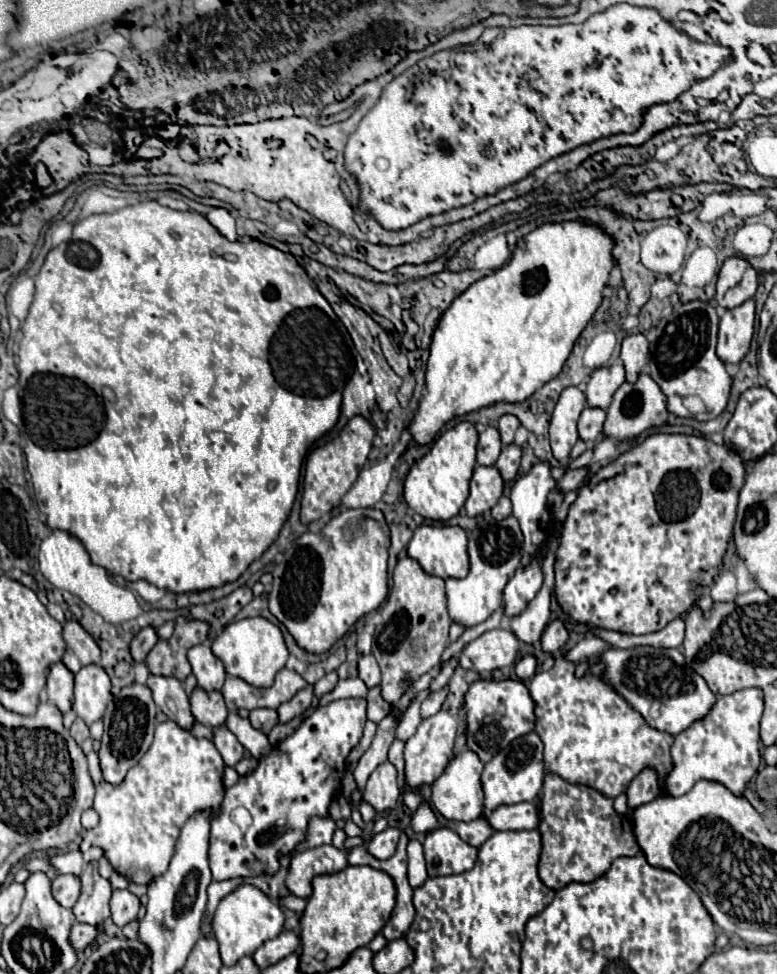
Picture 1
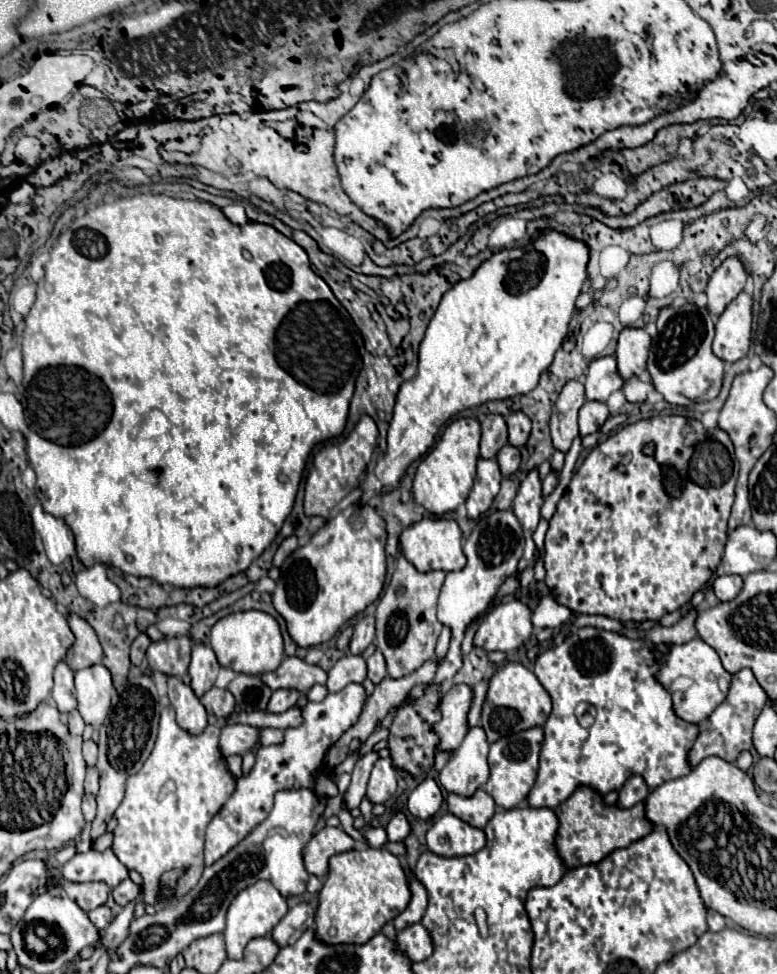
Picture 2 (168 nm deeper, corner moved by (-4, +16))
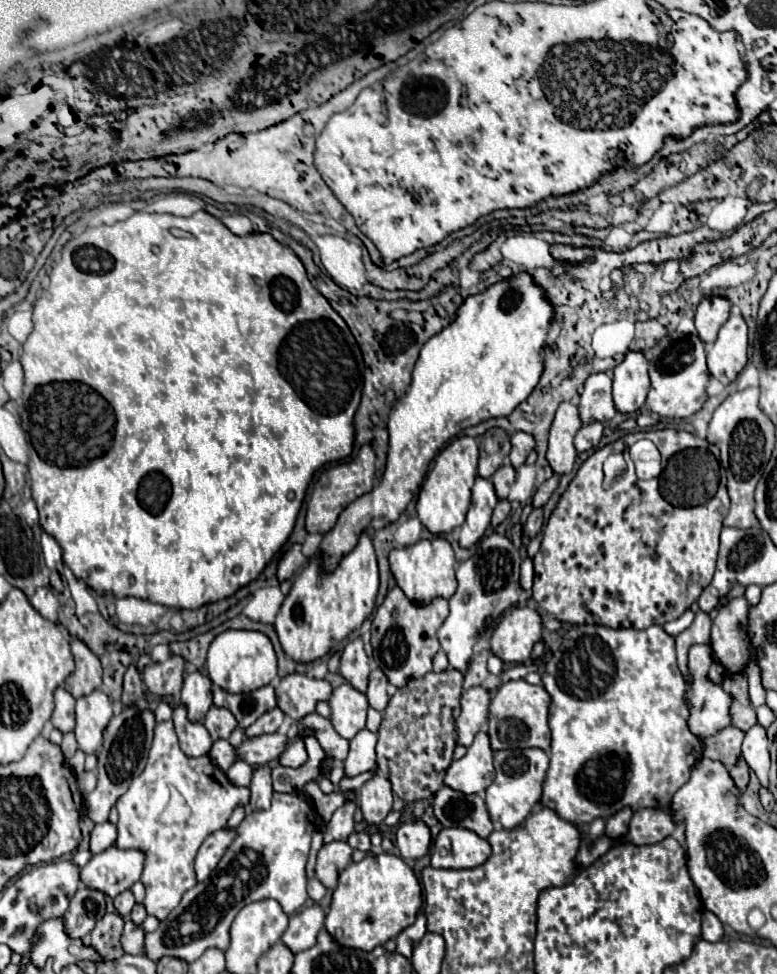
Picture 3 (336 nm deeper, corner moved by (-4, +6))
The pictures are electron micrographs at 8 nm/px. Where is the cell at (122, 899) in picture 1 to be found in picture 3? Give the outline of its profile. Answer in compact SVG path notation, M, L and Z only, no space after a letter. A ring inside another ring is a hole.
M125 890L125 892L121 892L121 894L115 898L115 908L117 908L117 912L119 912L123 918L127 918L127 916L131 914L133 906L135 906L135 898L133 898L131 890Z

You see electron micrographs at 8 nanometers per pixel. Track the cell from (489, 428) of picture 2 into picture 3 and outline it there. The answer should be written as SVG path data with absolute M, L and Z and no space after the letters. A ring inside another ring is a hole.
M501 428L487 430L479 440L479 476L491 478L493 472L507 460L511 450L509 434Z

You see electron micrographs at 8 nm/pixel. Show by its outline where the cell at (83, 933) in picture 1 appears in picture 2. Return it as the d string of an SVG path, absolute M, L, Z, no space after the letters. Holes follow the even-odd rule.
M99 906L99 908L95 908L95 910L89 912L89 918L91 918L91 922L93 922L99 930L103 930L103 928L113 920L113 914L111 914L111 910L109 910L107 906Z

